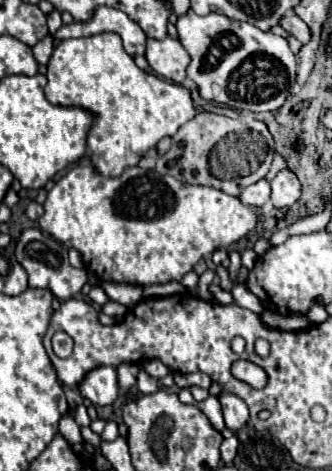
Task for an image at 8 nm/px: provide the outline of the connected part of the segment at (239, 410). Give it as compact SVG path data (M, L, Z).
M221 393L219 395L219 403L223 407L223 415L225 415L225 423L231 431L237 431L241 429L247 419L249 419L249 409L247 405L243 403L243 399L239 399L237 395L233 393Z

